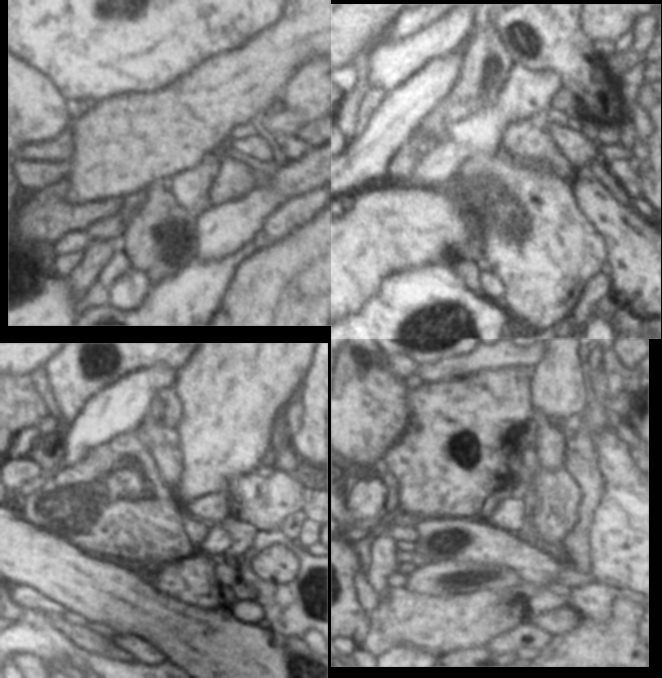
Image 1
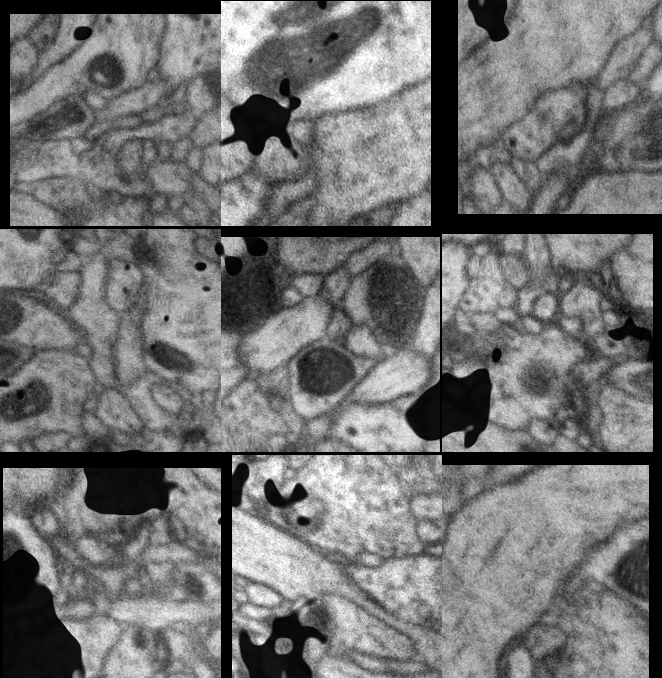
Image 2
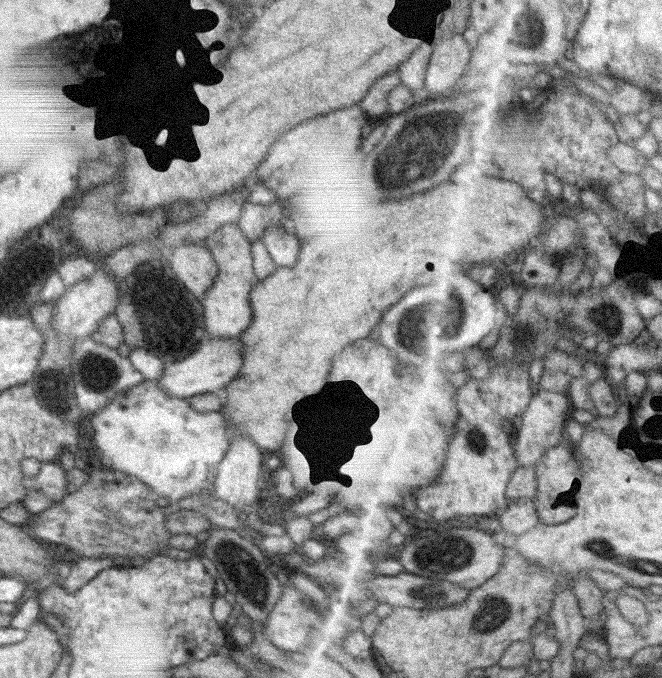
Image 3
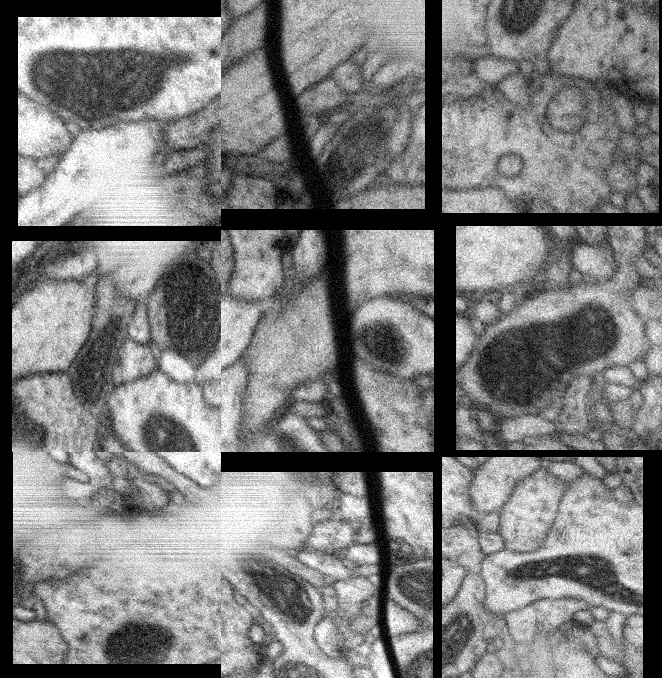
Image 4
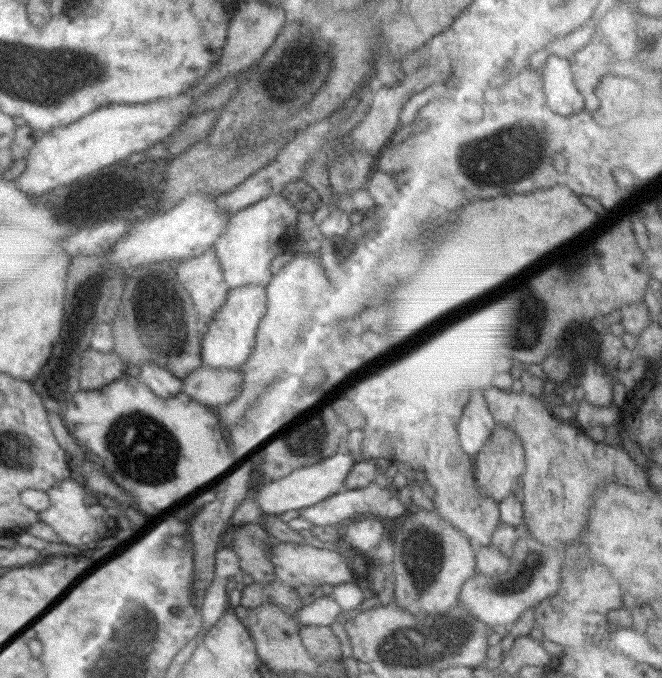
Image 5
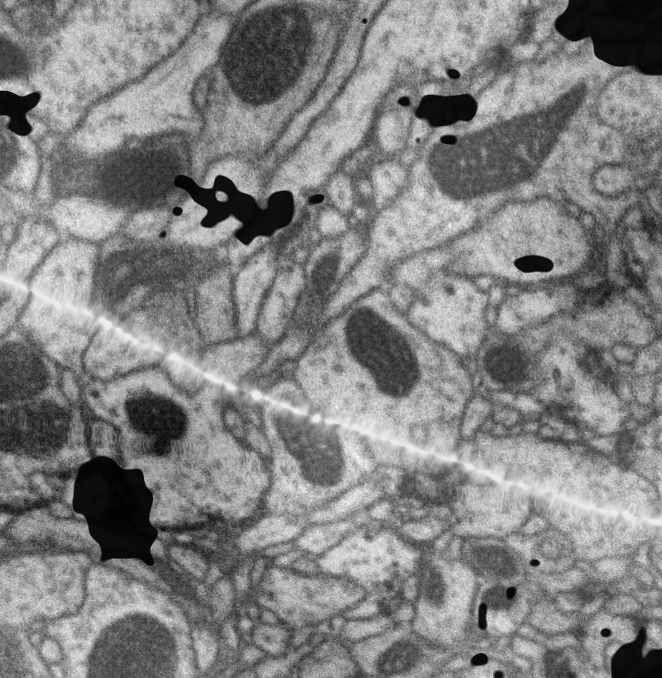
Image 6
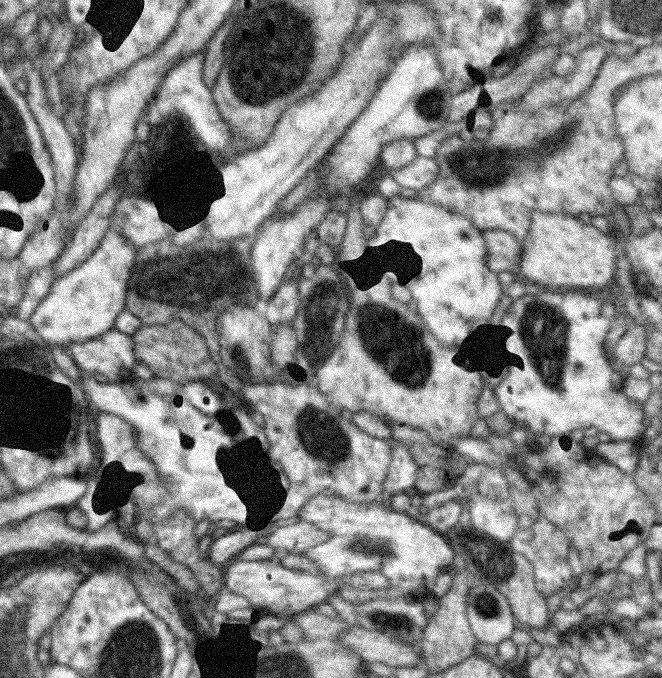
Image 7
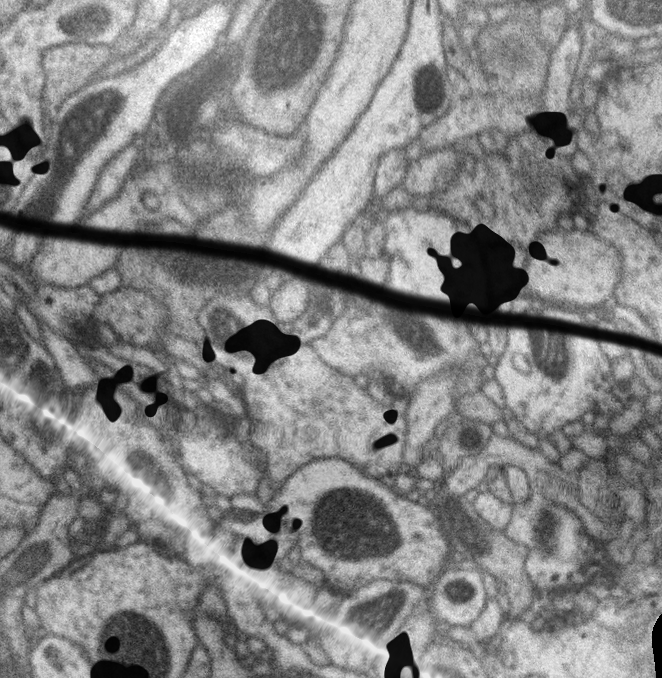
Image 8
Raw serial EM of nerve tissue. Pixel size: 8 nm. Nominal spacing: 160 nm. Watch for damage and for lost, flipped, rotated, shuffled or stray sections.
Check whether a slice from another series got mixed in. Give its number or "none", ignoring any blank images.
none

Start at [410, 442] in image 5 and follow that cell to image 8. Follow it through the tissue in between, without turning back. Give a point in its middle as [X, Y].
[396, 341]

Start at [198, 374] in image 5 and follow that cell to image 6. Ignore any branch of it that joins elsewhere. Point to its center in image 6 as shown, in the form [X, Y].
[226, 365]

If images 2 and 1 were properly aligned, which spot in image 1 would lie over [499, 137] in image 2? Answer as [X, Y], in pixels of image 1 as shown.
[263, 130]

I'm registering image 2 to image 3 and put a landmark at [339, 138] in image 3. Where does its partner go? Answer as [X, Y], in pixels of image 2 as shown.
[573, 120]

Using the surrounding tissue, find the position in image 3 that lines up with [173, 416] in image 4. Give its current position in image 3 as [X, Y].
[157, 413]

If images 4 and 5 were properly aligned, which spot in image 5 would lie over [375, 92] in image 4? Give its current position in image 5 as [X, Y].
[431, 111]

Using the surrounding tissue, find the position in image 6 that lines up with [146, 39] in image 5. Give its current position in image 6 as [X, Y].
[127, 25]

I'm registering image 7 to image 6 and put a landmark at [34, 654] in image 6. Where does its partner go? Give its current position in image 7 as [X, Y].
[32, 677]

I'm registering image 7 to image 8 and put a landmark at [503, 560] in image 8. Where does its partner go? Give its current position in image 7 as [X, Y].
[516, 580]

